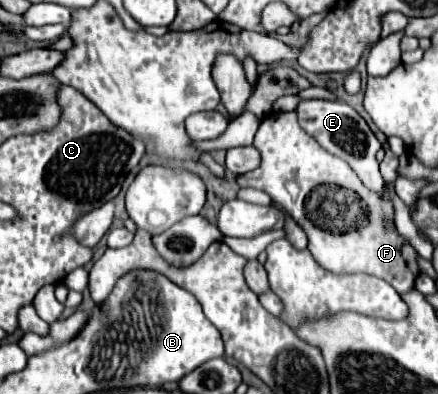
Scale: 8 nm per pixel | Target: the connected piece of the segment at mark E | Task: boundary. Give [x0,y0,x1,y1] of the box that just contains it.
[297,99,385,193]

